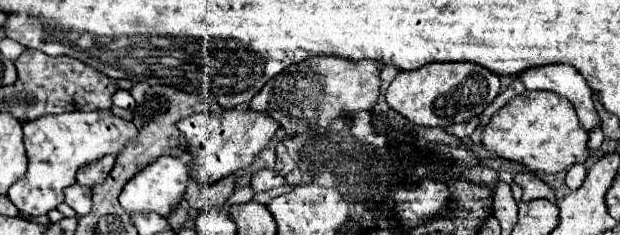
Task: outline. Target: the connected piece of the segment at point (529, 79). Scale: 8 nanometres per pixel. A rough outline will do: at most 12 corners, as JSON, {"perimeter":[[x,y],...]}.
{"perimeter":[[572,65],[528,69],[520,79],[574,105],[586,131],[602,123],[590,87]]}

